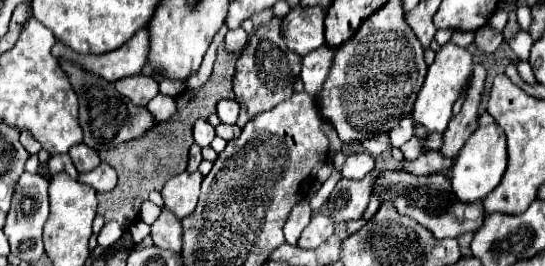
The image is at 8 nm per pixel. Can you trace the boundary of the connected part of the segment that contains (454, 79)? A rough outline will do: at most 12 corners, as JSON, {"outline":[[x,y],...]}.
{"outline":[[442,45],[412,107],[414,127],[444,133],[474,69],[472,55]]}

